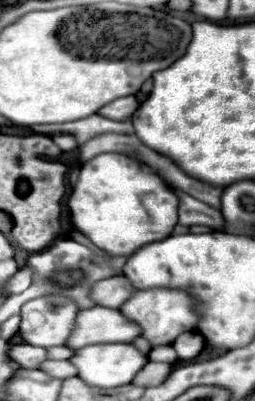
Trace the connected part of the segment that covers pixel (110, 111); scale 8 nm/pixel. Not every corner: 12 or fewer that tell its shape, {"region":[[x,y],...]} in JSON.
{"region":[[133,95],[107,103],[99,113],[107,119],[131,119],[139,107]]}

